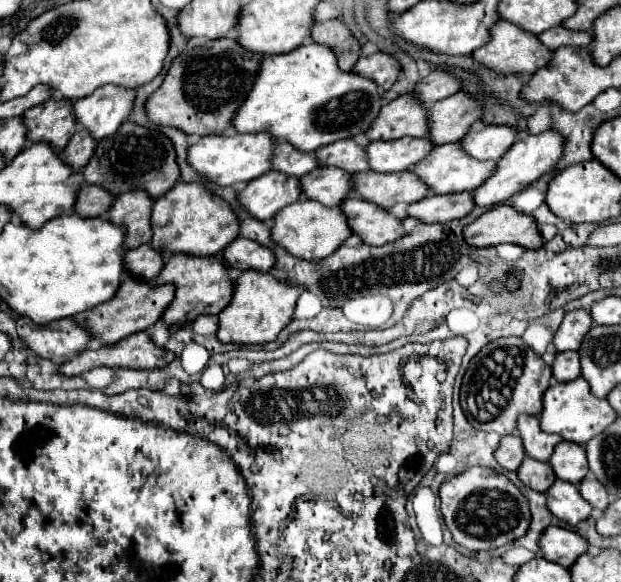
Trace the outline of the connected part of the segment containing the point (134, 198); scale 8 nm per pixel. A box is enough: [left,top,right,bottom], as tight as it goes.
[106,190,154,250]

